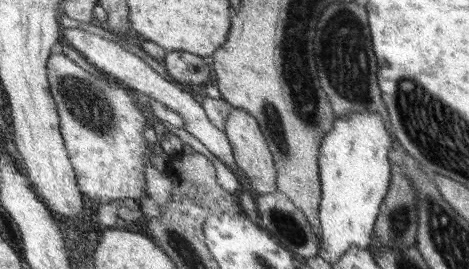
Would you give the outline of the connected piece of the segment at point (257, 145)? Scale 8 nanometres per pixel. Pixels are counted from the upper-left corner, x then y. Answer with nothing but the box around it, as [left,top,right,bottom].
[225,108,278,194]

